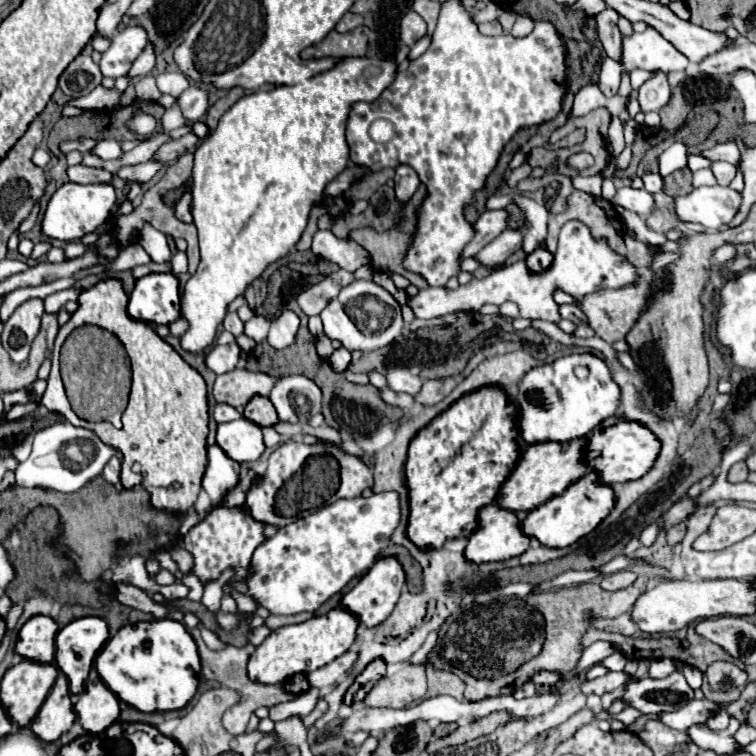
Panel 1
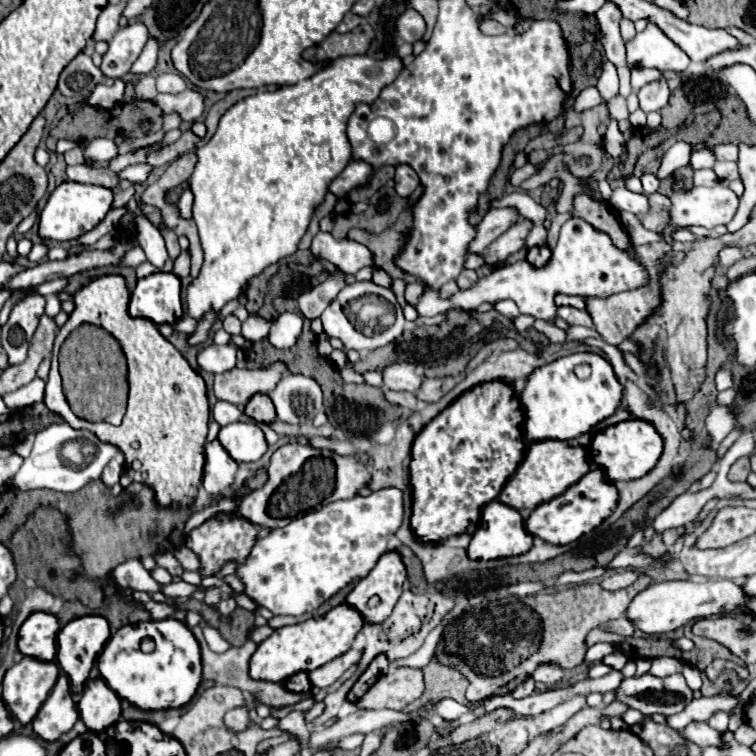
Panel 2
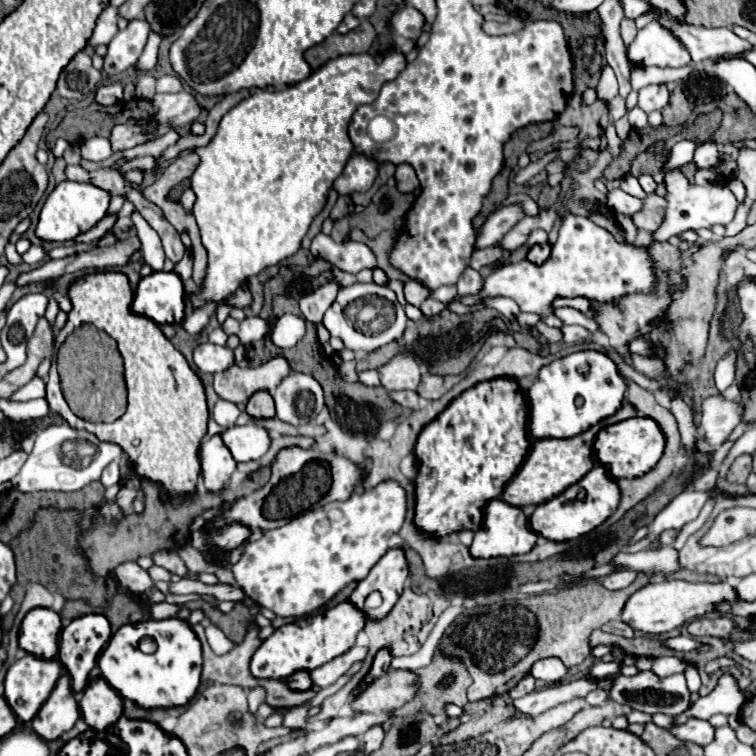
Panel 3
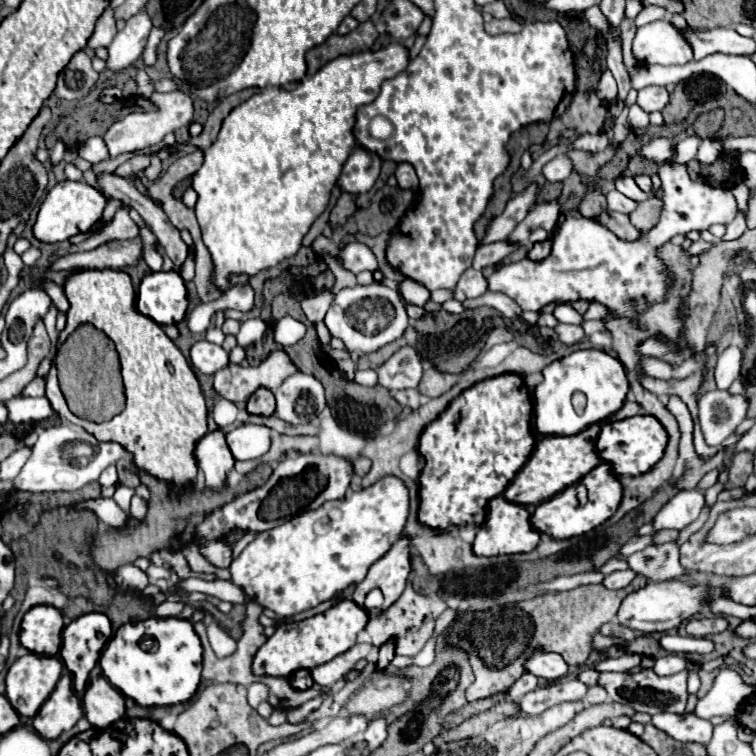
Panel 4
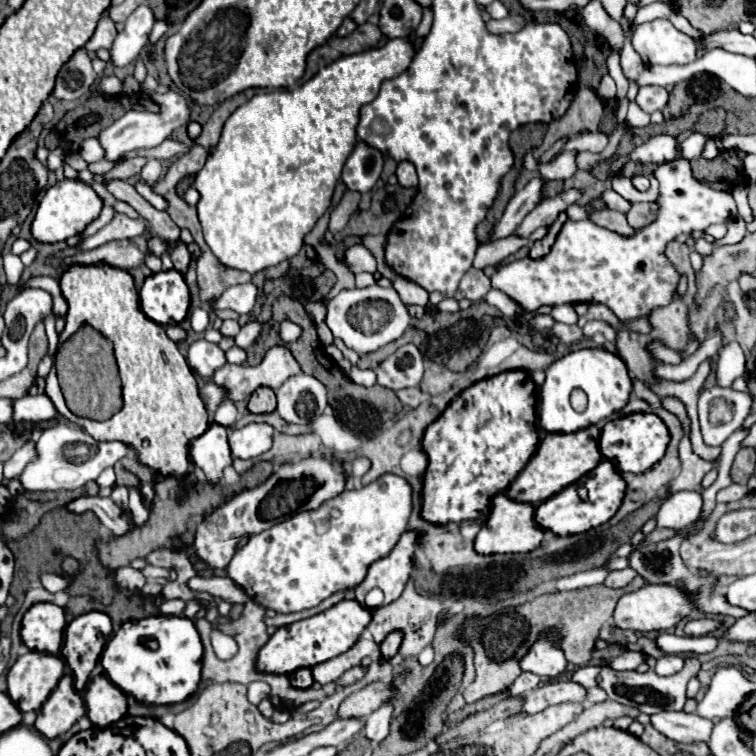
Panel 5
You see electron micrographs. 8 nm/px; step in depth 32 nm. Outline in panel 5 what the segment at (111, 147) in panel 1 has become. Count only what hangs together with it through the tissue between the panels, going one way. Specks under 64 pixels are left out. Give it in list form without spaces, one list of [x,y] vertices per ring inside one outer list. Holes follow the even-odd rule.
[[[88,138],[82,148],[80,148],[80,156],[86,160],[86,162],[98,162],[104,158],[104,150],[102,146],[98,144],[96,138]]]

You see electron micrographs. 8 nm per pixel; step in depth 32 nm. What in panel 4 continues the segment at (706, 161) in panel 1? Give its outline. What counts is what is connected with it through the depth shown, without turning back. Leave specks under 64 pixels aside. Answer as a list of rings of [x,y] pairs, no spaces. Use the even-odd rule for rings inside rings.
[[[704,140],[700,150],[698,150],[698,162],[702,164],[712,164],[720,156],[720,144],[718,140]]]

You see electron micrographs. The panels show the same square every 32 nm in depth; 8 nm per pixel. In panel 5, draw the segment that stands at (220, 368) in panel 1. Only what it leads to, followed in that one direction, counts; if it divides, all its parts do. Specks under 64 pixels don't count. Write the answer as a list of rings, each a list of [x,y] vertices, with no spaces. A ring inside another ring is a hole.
[[[198,340],[198,342],[190,344],[190,348],[186,352],[186,360],[188,360],[188,366],[192,368],[192,372],[202,378],[210,378],[216,368],[226,364],[224,350],[220,350],[216,344],[212,344],[208,340]]]

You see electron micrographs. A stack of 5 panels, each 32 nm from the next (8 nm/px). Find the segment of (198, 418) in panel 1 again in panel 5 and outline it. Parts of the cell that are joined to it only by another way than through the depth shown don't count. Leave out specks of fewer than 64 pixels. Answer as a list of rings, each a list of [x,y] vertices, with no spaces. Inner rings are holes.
[[[70,264],[62,272],[58,284],[64,300],[68,302],[66,328],[59,335],[59,344],[68,340],[80,324],[92,324],[92,328],[96,328],[104,338],[112,340],[122,380],[124,404],[120,412],[102,422],[68,412],[54,366],[45,379],[46,396],[64,418],[82,426],[94,440],[126,442],[140,452],[140,462],[150,466],[154,472],[176,478],[190,476],[192,462],[188,448],[190,440],[204,434],[208,428],[206,408],[200,398],[196,378],[178,346],[166,336],[160,324],[148,320],[144,312],[140,312],[140,296],[132,274],[108,264]]]

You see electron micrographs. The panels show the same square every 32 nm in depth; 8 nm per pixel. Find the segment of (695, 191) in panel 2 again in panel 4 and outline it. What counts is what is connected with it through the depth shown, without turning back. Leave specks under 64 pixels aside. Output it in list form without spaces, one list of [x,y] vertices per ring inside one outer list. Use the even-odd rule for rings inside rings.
[[[666,162],[658,168],[662,180],[662,212],[656,226],[640,234],[634,242],[618,238],[608,228],[600,226],[590,218],[566,216],[560,226],[552,252],[542,262],[532,262],[528,258],[512,264],[502,264],[488,278],[488,290],[502,292],[510,296],[522,310],[538,312],[552,302],[572,302],[588,300],[608,306],[616,316],[632,318],[636,316],[634,304],[646,300],[648,304],[658,304],[666,300],[668,288],[674,284],[672,272],[666,268],[664,260],[658,258],[658,248],[662,248],[676,234],[688,234],[690,230],[708,230],[712,224],[728,224],[736,216],[736,200],[730,190],[712,188],[708,184],[694,182],[688,176],[688,166],[678,162]]]

